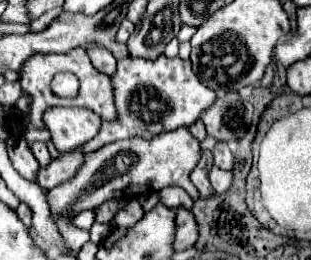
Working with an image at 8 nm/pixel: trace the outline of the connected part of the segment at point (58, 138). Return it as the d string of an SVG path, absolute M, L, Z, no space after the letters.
M49 108L45 126L59 152L69 152L91 140L101 126L101 118L87 108Z

